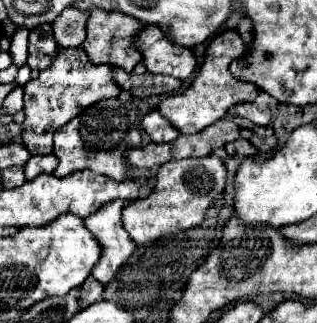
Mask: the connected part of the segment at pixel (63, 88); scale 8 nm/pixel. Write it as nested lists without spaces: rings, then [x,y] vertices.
[[[59,47],[59,55],[53,61],[51,69],[39,73],[23,85],[25,91],[25,121],[23,121],[23,143],[31,155],[49,155],[53,153],[53,135],[71,121],[81,109],[93,105],[101,99],[111,99],[121,93],[121,87],[113,81],[109,65],[95,65],[87,53],[77,49]]]

